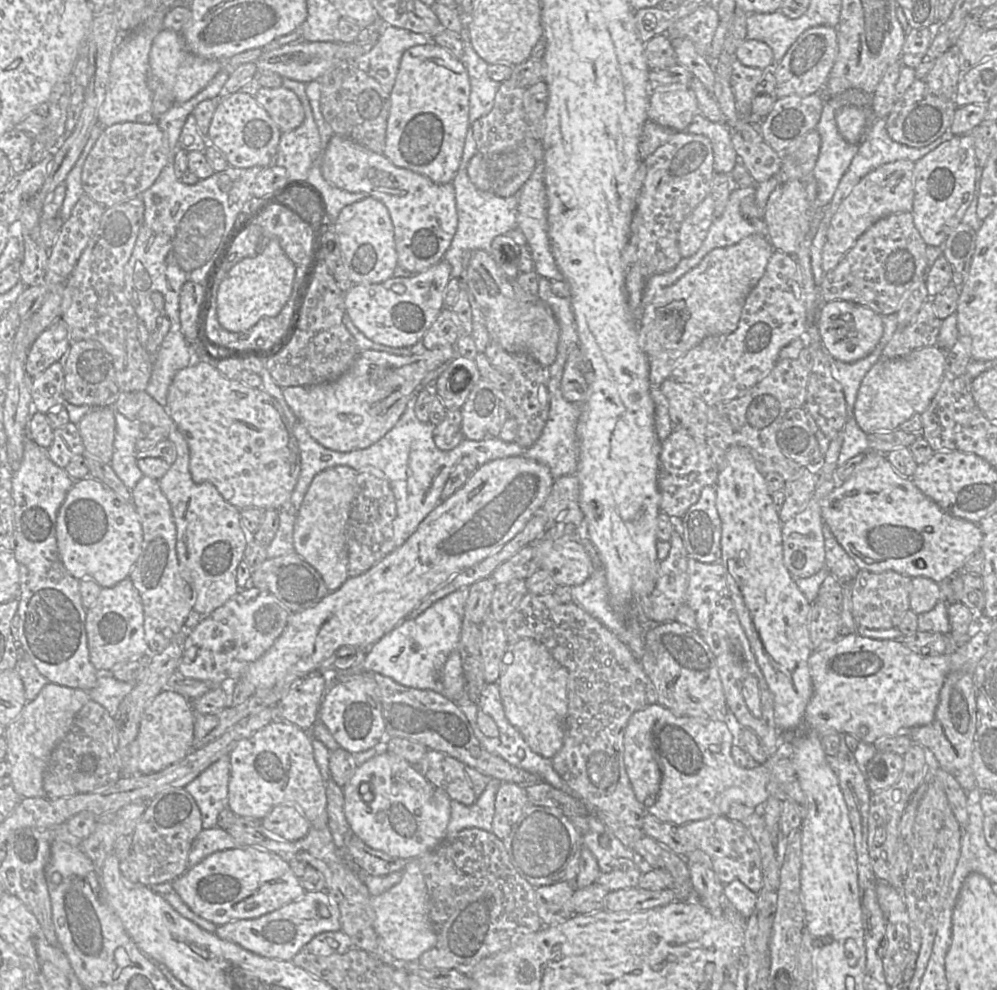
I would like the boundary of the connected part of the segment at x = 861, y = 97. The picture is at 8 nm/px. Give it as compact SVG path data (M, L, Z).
M849 89L834 97L824 97L823 111L816 131L821 138L820 151L812 172L812 178L817 183L817 197L813 202L813 208L826 208L840 183L843 175L849 168L852 159L856 155L859 144L848 143L839 133L836 124L836 115L838 110L846 105L854 105L865 109L871 109L871 95L861 90Z

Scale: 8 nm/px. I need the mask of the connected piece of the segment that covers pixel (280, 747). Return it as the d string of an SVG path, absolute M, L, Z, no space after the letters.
M274 721L243 739L229 754L230 779L228 783L228 807L237 815L262 820L275 806L286 805L297 808L311 824L325 824L331 839L333 857L341 856L328 826L326 782L314 758L312 740L309 733L288 721Z

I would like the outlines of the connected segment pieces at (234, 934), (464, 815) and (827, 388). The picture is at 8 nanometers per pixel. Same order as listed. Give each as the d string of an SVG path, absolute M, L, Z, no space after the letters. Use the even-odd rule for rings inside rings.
M321 890L306 891L298 900L258 918L235 920L217 926L215 934L255 954L291 961L314 936L328 931L341 931L340 911L335 899L331 898L326 891ZM319 905L327 908L329 917L324 917L319 913Z
M491 778L480 796L470 805L464 805L451 799L451 816L446 837L467 828L492 831L496 794L502 783L503 781L499 779Z
M816 322L808 327L806 346L809 348L813 366L808 380L806 402L804 408L811 414L819 429L831 440L838 432L843 431L847 420L847 407L842 387L831 373L832 357L825 350Z

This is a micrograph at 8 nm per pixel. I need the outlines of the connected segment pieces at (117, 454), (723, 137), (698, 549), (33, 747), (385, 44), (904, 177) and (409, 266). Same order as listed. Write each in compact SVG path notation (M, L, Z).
M113 409L115 417L115 438L110 466L128 490L132 490L143 476L137 465L137 440L141 423L129 420L118 410Z
M697 114L687 131L706 136L714 154L714 172L731 174L740 159L734 149L730 130L725 123L717 123Z
M713 486L702 489L699 500L681 519L682 540L689 557L702 563L721 560L721 521Z
M47 683L37 697L28 701L21 714L6 728L6 758L11 785L22 798L44 797L43 775L54 748L70 731L74 718L90 700L87 691Z
M385 25L374 46L354 59L355 64L390 92L404 52L430 42L432 37L393 25Z
M908 159L881 165L864 176L841 202L829 223L826 241L822 250L822 269L825 273L831 271L840 263L860 236L876 221L890 214L912 212L914 203L914 168L915 162Z
M334 134L321 155L324 179L340 189L365 193L387 207L394 226L398 265L415 274L443 259L458 226L455 189L452 183L438 184L426 176L395 165L383 153Z

